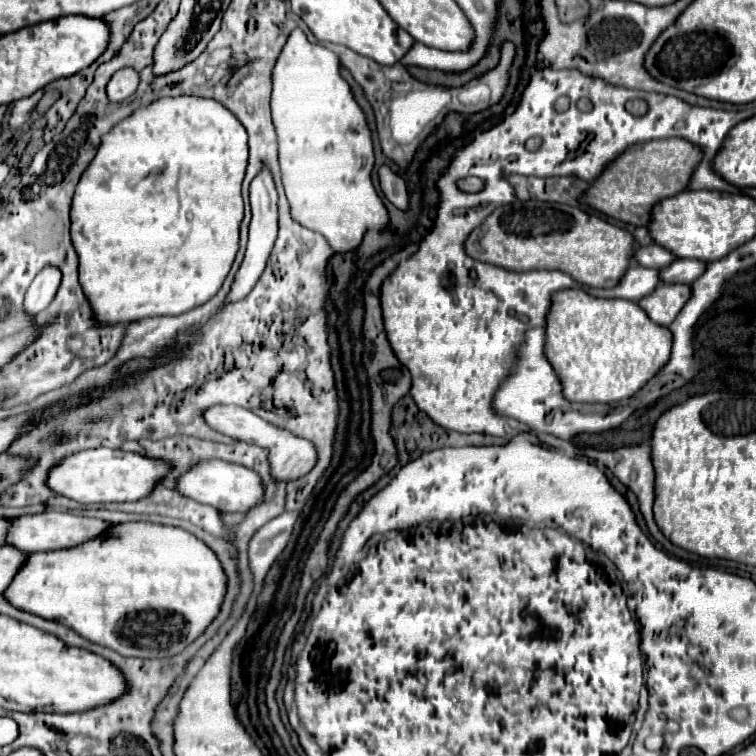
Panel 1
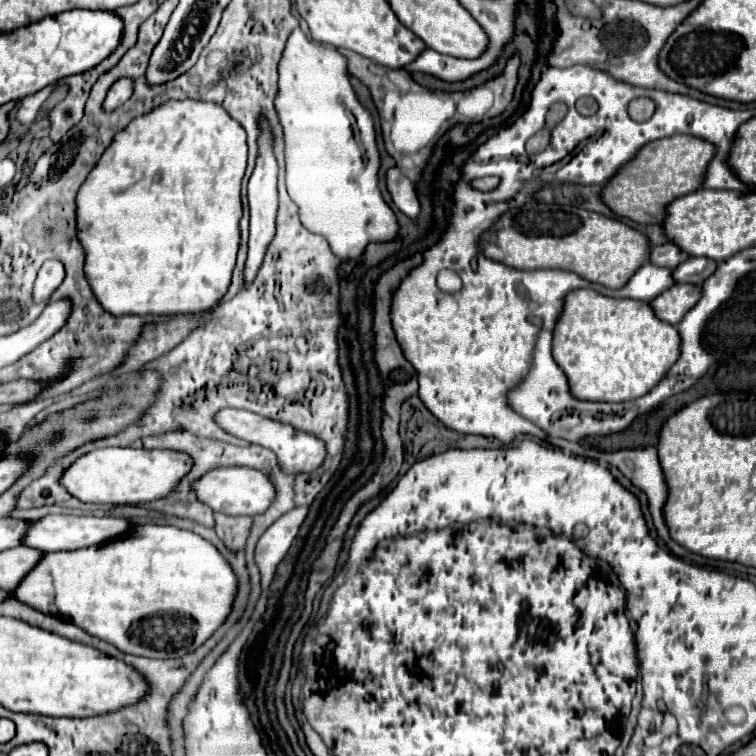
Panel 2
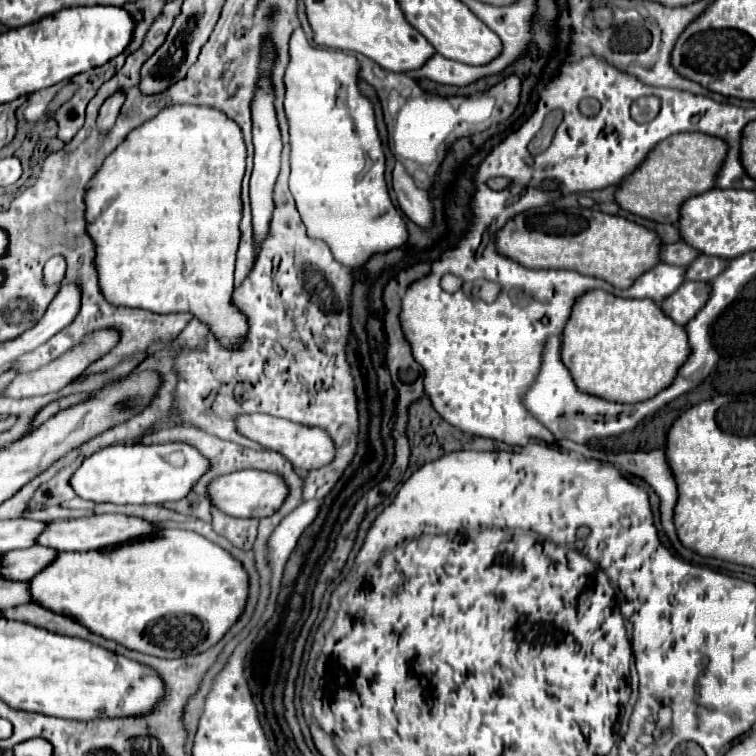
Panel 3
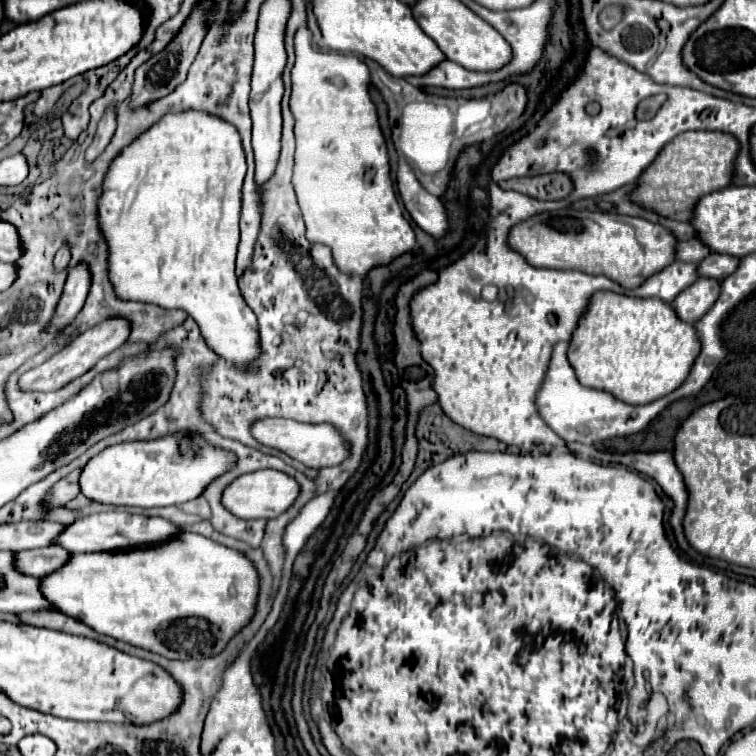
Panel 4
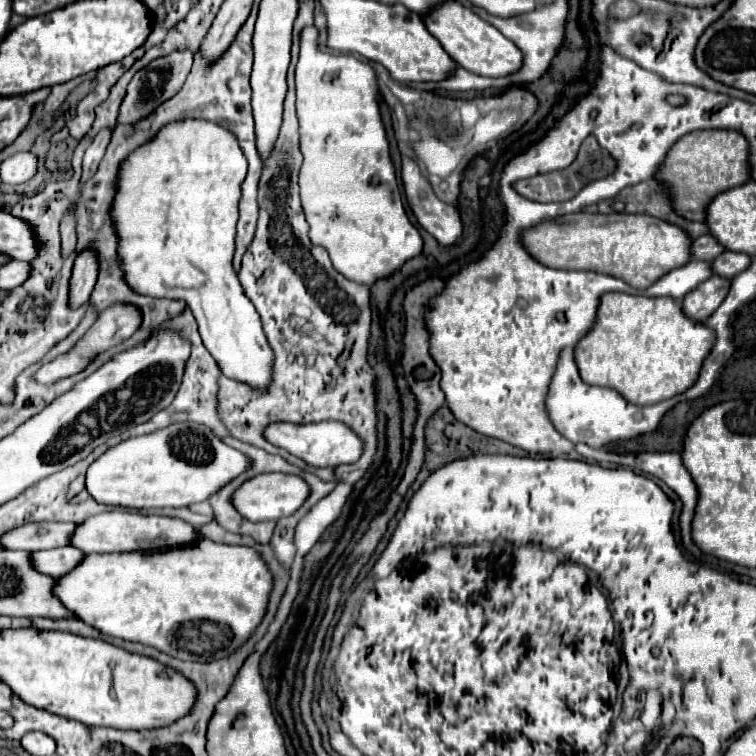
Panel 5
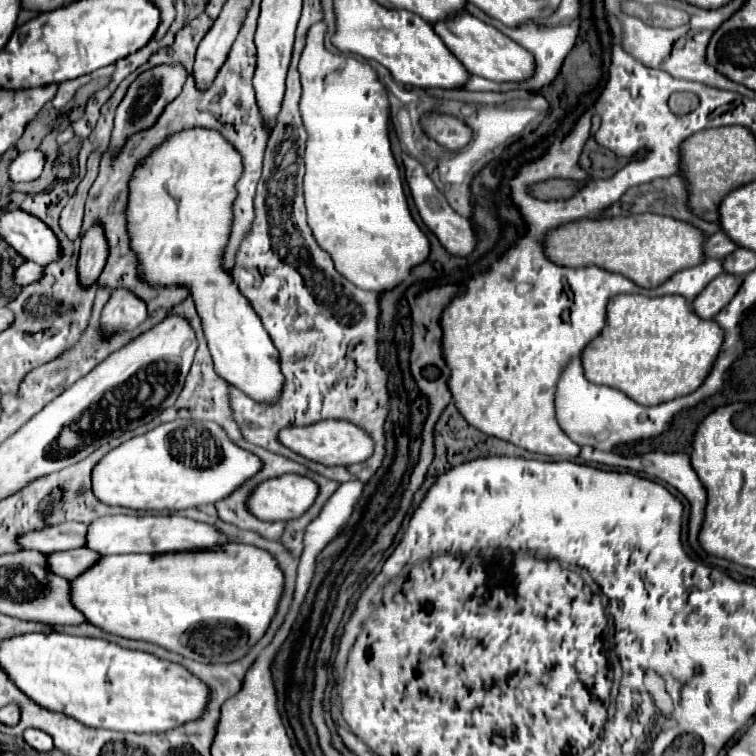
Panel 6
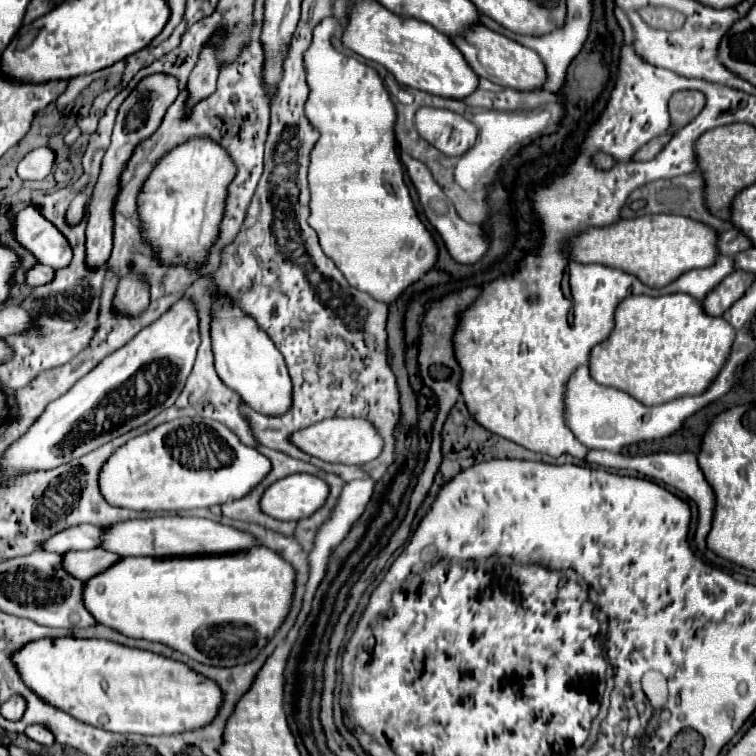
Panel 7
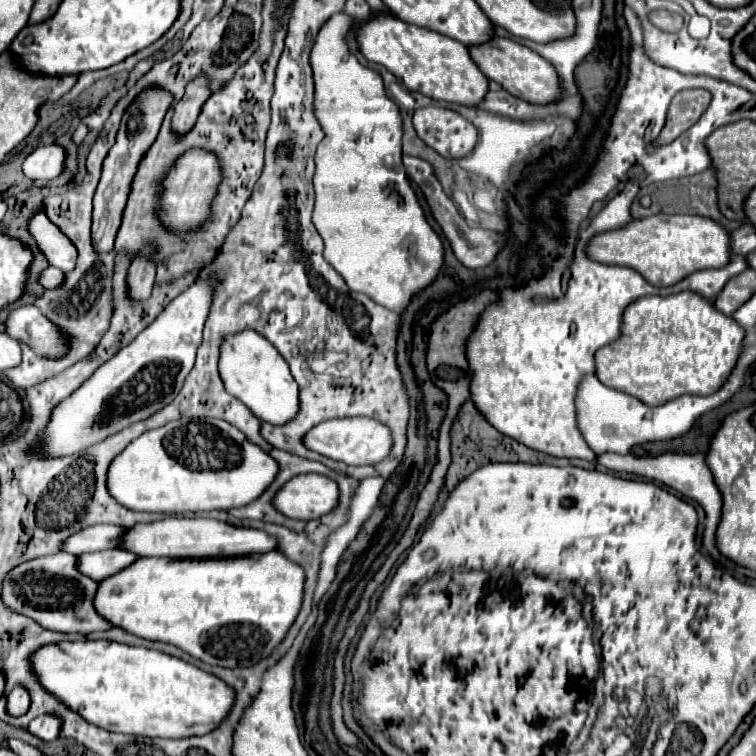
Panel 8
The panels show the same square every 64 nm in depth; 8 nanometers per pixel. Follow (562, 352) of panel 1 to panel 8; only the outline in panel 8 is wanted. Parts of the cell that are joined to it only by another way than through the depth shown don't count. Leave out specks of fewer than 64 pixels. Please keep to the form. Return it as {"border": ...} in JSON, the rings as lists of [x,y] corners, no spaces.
{"border":[[[694,292],[646,296],[624,310],[620,340],[596,352],[596,378],[648,406],[658,406],[684,394],[712,394],[734,368],[744,330],[720,314],[710,300]]]}

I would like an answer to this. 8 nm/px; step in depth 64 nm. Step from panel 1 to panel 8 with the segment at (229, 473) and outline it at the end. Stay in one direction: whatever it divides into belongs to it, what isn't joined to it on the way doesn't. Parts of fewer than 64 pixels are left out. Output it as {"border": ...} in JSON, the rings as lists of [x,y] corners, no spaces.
{"border":[[[300,474],[288,480],[272,498],[276,512],[286,518],[314,520],[330,512],[338,502],[338,486],[320,474]]]}

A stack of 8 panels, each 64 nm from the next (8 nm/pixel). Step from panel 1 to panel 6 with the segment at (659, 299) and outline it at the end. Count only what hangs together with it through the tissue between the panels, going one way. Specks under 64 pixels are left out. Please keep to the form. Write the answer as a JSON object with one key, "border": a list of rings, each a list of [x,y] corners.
{"border":[[[732,274],[716,276],[716,280],[712,280],[704,288],[704,292],[700,292],[700,296],[692,300],[694,314],[704,320],[712,320],[738,292],[740,282],[742,282],[740,276],[732,276]]]}

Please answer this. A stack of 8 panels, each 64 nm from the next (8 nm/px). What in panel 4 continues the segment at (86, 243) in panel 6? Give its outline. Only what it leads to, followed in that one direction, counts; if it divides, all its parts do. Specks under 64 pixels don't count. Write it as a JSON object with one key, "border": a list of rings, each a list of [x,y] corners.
{"border":[[[78,264],[68,272],[68,280],[64,284],[64,292],[56,304],[56,316],[52,316],[52,324],[48,324],[48,332],[58,332],[68,326],[76,314],[82,310],[90,288],[90,274],[86,264]]]}

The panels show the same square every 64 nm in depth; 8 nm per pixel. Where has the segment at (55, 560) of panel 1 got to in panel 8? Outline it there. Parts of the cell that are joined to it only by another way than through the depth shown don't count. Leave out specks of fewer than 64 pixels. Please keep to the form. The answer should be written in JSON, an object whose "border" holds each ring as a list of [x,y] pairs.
{"border":[[[264,552],[264,556],[238,556],[228,558],[138,558],[132,562],[132,566],[116,572],[116,576],[108,576],[108,580],[100,580],[100,588],[96,590],[96,612],[100,612],[100,616],[104,616],[110,624],[114,624],[116,628],[122,628],[124,632],[130,632],[134,636],[140,638],[148,638],[148,640],[158,640],[158,642],[168,642],[178,646],[180,650],[188,652],[192,658],[202,660],[206,664],[214,664],[214,666],[226,666],[226,668],[236,668],[236,666],[252,666],[256,664],[256,660],[268,656],[286,636],[288,628],[292,626],[298,610],[300,610],[300,602],[302,602],[302,582],[304,582],[304,570],[290,562],[288,558],[282,556],[282,552]]]}

